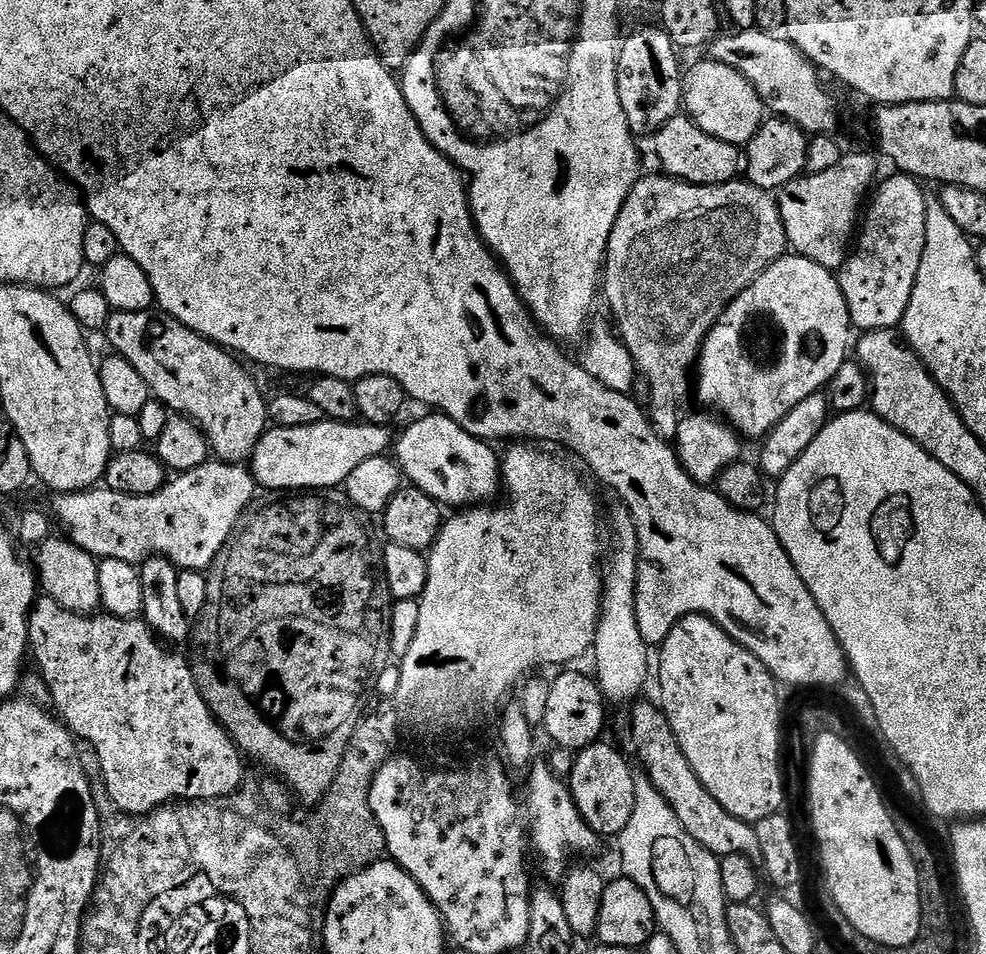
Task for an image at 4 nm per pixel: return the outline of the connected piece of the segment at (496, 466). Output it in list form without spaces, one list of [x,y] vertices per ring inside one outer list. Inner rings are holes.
[[[428,414],[421,420],[416,420],[404,433],[397,435],[394,440],[394,459],[400,465],[400,471],[406,477],[411,487],[422,490],[430,498],[441,505],[453,504],[453,509],[460,510],[465,506],[480,506],[502,488],[502,460],[491,443],[479,440],[470,435],[458,422],[443,414]]]

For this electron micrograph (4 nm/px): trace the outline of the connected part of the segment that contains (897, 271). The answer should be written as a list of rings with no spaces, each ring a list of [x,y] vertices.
[[[903,174],[895,175],[875,189],[871,197],[872,205],[871,200],[867,205],[858,239],[838,272],[848,317],[852,319],[853,329],[861,333],[879,328],[899,329],[903,325],[910,298],[914,294],[918,266],[922,266],[922,254],[926,250],[928,200],[920,189],[923,188],[921,181]]]

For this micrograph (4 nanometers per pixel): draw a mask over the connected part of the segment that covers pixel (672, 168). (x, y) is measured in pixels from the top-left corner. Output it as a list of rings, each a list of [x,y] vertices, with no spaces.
[[[681,114],[660,128],[654,137],[656,156],[665,173],[674,180],[685,180],[688,184],[728,184],[742,172],[742,152],[730,142],[722,142],[706,134],[696,123]]]

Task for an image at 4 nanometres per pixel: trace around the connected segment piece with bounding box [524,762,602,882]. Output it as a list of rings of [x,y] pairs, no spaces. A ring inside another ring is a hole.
[[[536,762],[527,773],[528,793],[524,796],[524,808],[528,813],[524,820],[532,831],[532,844],[538,855],[544,859],[544,872],[549,881],[559,881],[565,875],[564,859],[568,852],[592,852],[599,844],[601,837],[582,818],[578,806],[574,802],[567,783],[551,771],[547,763]]]

